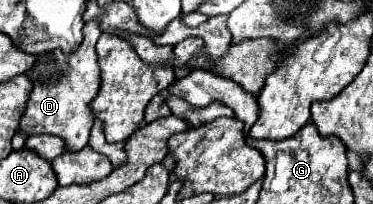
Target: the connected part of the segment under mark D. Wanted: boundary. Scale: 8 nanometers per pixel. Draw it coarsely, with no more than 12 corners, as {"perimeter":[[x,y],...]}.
{"perimeter":[[87,22],[71,56],[53,50],[33,80],[19,132],[53,134],[65,152],[87,146],[99,92],[95,44]]}

